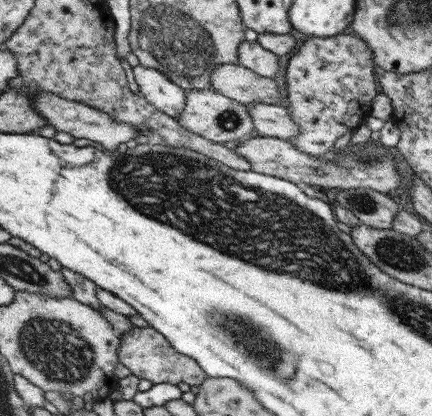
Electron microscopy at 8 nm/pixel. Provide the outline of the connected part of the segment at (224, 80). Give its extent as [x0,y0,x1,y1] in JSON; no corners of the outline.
[212,64,279,106]

